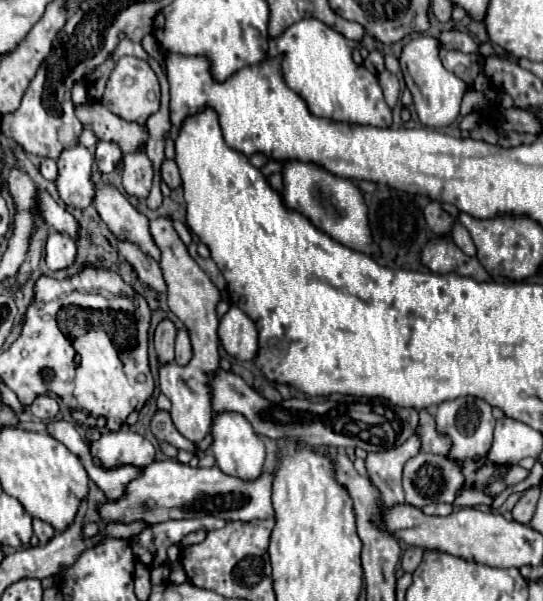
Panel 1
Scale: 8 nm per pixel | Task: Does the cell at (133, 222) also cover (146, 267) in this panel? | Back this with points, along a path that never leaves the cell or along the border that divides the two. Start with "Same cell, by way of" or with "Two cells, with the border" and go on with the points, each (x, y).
Two cells, with the border (116, 239), (134, 242), (143, 252), (159, 261)

